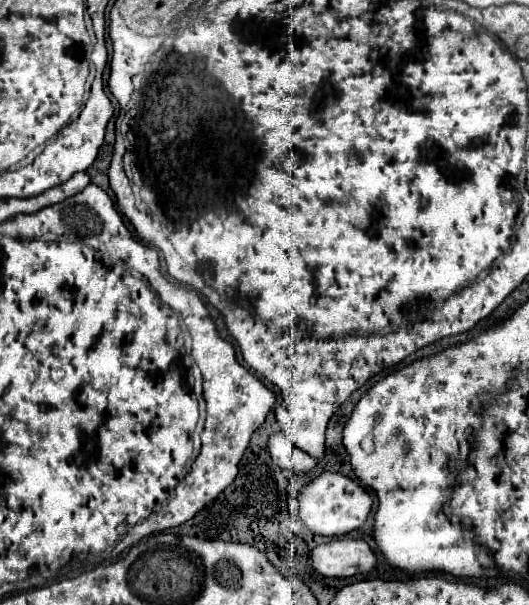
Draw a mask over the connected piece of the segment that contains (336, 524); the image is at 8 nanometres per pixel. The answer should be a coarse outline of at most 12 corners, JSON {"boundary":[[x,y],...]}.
{"boundary":[[324,471],[298,495],[298,515],[318,535],[360,529],[372,497]]}

